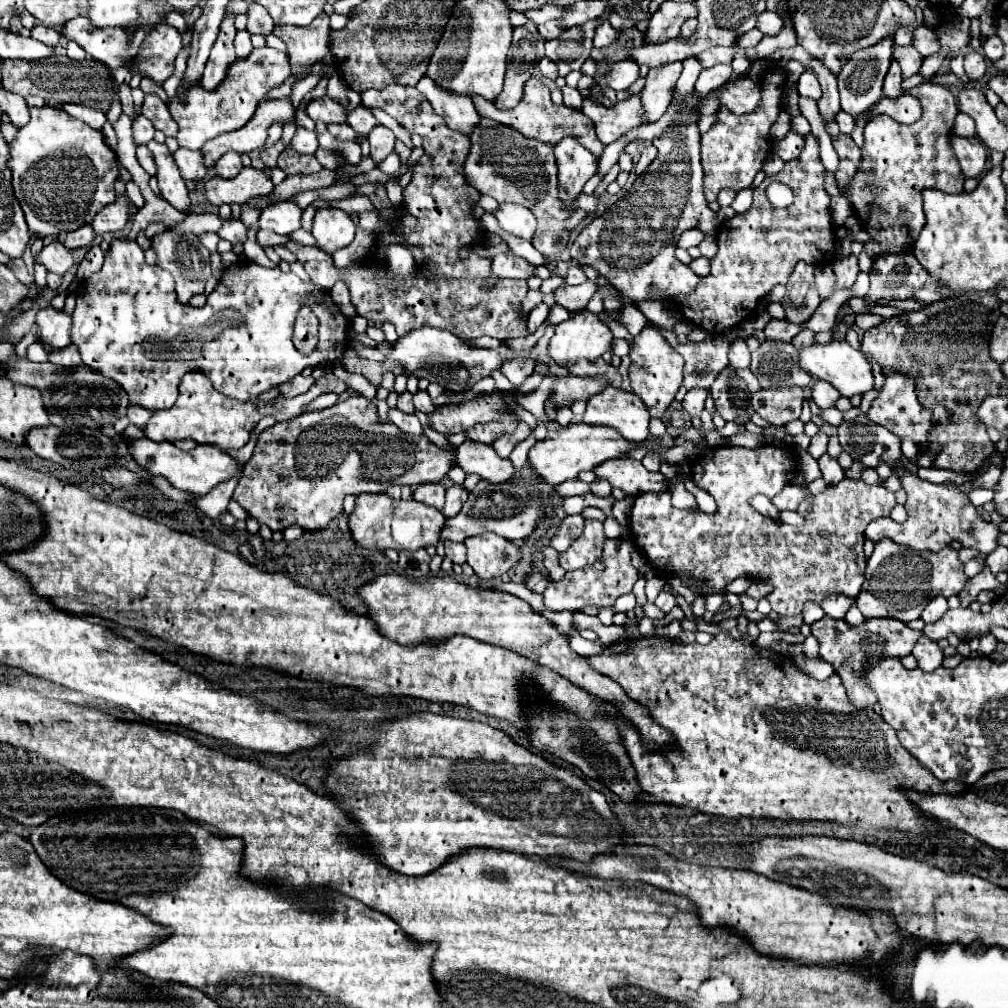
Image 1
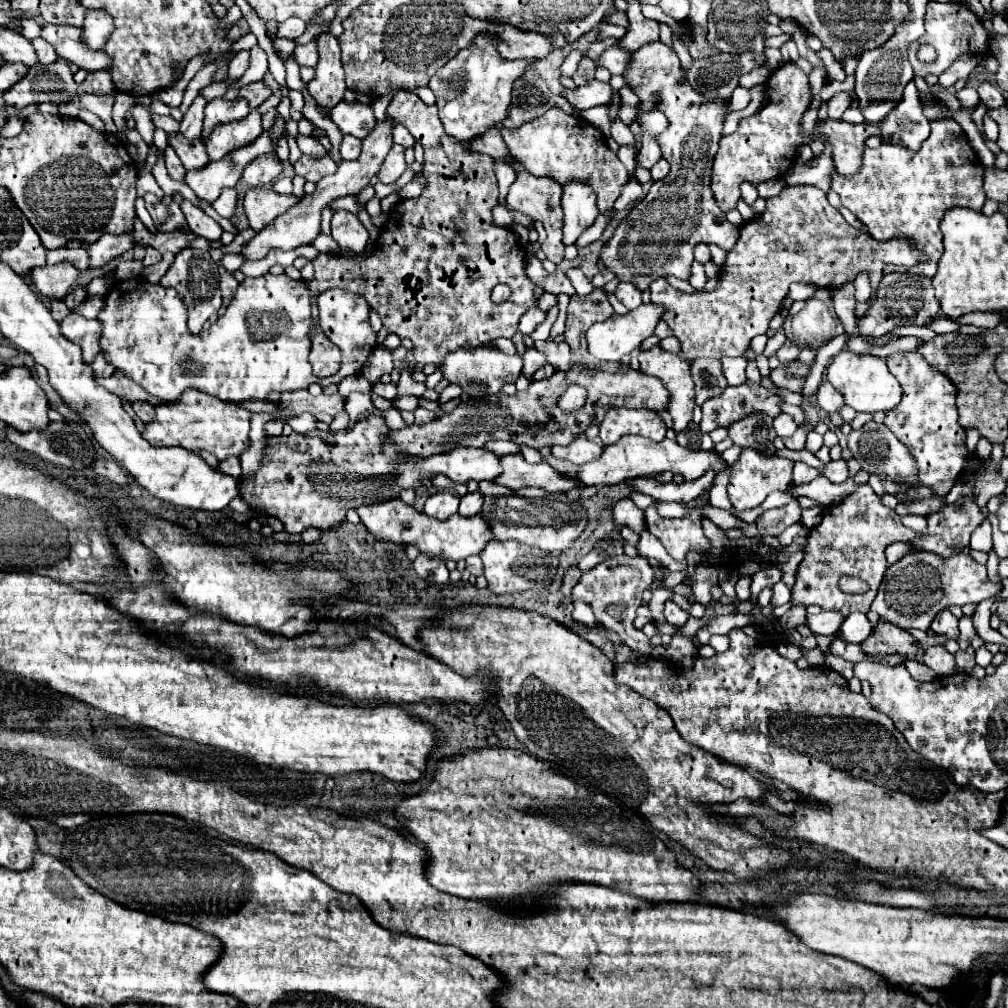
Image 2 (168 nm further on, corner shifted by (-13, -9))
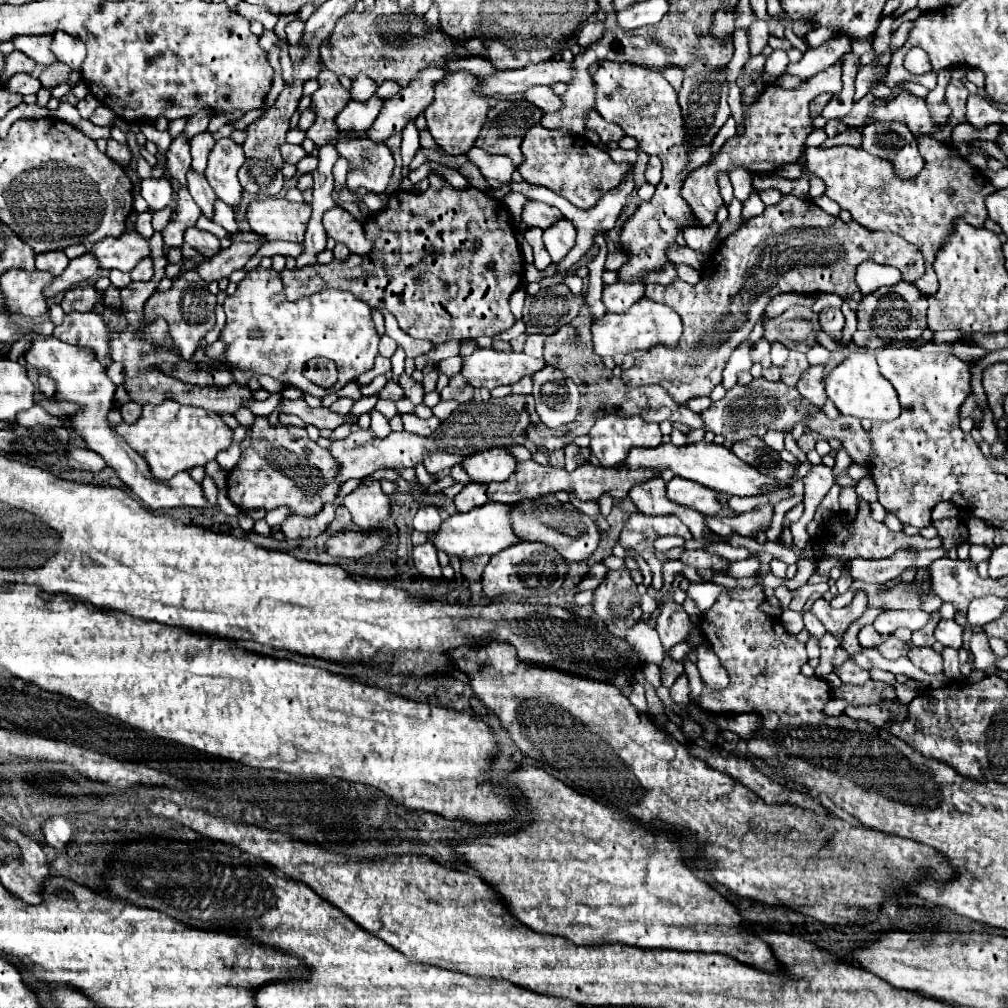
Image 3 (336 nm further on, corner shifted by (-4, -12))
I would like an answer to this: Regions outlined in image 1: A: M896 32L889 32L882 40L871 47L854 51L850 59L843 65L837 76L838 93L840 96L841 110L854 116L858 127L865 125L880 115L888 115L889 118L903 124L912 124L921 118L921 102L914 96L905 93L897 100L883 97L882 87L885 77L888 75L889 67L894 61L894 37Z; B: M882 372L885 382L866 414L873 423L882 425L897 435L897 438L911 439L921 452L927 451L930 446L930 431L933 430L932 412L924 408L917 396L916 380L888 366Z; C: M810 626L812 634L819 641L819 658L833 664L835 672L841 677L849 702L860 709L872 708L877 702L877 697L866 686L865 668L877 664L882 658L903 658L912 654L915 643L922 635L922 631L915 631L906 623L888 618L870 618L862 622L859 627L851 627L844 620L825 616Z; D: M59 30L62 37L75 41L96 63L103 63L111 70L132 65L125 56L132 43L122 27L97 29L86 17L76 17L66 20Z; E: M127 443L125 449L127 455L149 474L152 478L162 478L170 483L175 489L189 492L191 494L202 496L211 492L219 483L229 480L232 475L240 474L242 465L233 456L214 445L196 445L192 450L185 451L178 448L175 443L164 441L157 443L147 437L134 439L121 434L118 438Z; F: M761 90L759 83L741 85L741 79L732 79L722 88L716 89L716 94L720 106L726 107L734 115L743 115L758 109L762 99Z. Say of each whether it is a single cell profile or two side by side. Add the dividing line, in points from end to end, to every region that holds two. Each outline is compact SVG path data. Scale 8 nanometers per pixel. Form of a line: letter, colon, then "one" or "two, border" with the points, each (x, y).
A: two, border (882, 96), (870, 109), (855, 118)
B: one
C: one
D: one
E: one
F: one

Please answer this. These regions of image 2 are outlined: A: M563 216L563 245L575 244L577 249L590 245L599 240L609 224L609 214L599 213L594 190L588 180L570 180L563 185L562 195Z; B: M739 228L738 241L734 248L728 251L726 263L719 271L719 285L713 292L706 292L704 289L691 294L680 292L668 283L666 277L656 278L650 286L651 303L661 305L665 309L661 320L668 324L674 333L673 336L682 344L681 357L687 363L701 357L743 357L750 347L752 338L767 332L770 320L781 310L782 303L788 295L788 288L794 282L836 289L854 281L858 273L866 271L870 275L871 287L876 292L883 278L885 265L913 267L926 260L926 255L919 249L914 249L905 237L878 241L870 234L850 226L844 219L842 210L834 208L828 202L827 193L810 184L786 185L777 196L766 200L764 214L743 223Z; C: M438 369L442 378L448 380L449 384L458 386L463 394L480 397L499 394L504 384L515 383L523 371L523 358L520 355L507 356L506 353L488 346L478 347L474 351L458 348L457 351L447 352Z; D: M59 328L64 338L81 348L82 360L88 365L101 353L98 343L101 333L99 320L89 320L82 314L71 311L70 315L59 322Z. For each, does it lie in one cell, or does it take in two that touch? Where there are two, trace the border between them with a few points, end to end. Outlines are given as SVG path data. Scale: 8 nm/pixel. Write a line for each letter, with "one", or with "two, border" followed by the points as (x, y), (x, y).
A: two, border (599, 213), (575, 240), (575, 243)
B: one
C: one
D: one

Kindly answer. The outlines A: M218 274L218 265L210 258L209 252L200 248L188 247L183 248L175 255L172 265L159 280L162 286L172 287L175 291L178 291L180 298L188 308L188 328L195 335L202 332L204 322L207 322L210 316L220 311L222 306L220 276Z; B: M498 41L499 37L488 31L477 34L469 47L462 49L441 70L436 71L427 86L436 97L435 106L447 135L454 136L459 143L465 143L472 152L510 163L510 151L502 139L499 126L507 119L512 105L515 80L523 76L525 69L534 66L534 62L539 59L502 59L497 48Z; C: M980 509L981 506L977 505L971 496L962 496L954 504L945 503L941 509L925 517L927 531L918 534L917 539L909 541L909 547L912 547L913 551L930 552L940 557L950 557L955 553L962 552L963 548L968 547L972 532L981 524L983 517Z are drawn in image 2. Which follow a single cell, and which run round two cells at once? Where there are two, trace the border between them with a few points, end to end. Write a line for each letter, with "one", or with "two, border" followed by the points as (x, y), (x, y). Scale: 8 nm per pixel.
A: one
B: two, border (498, 126), (492, 125), (466, 144)
C: one

